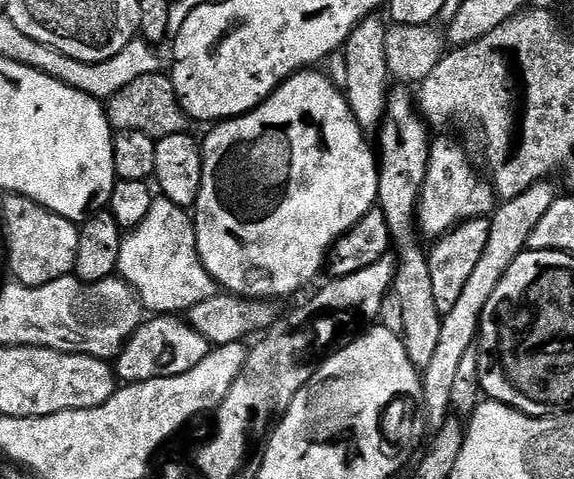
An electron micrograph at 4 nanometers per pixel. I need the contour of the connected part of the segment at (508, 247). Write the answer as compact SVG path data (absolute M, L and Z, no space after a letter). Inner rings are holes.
M554 181L535 182L529 188L525 188L525 192L521 192L521 196L506 199L496 209L490 219L489 241L485 246L485 252L482 253L476 268L473 268L473 273L469 276L468 283L465 284L456 306L479 306L482 311L484 310L489 296L493 294L497 284L504 278L509 264L513 264L513 260L517 260L517 256L528 249L533 236L533 228L537 228L537 224L541 224L541 216L545 216L545 212L549 212L549 208L555 202L557 191L551 182Z

